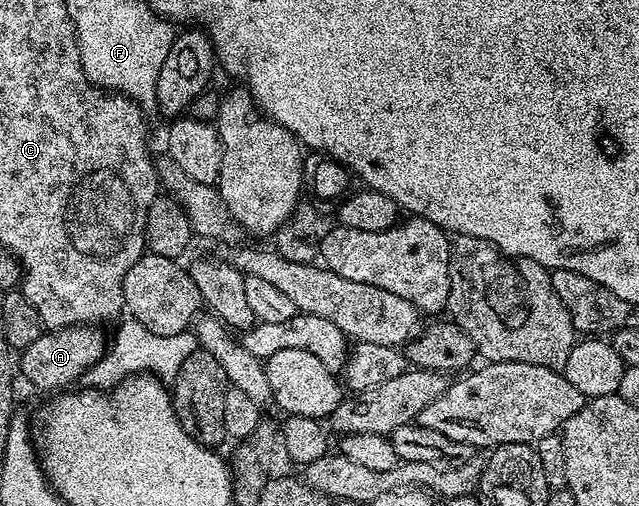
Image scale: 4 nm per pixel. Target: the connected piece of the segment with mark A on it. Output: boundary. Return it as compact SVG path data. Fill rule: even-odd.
M93 324L44 331L18 354L17 369L22 380L24 377L29 384L39 389L55 389L51 391L63 391L74 386L74 381L86 375L109 348L108 334L106 337L99 329L102 328L98 324Z

